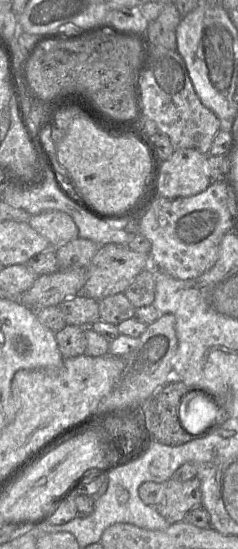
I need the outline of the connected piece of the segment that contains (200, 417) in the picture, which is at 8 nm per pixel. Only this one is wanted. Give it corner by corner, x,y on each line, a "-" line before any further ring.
192,389
178,406
178,417
183,428
197,435
206,431
217,417
217,408
203,393
202,389

